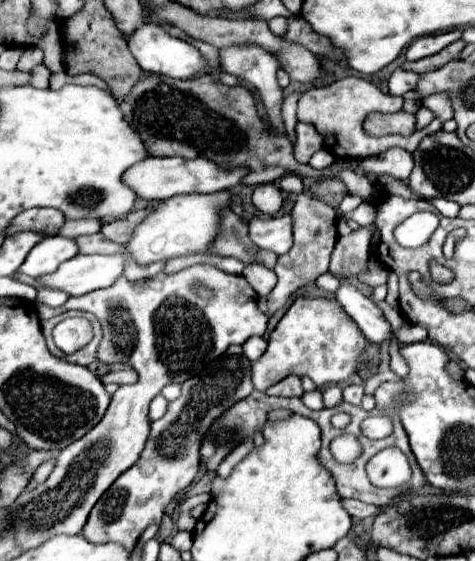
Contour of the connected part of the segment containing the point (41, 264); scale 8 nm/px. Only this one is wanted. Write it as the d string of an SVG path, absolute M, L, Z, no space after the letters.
M46 237L40 241L26 257L22 267L18 269L20 275L30 275L30 277L44 277L50 275L58 269L62 261L68 261L78 253L78 247L74 245L74 239L66 237Z

